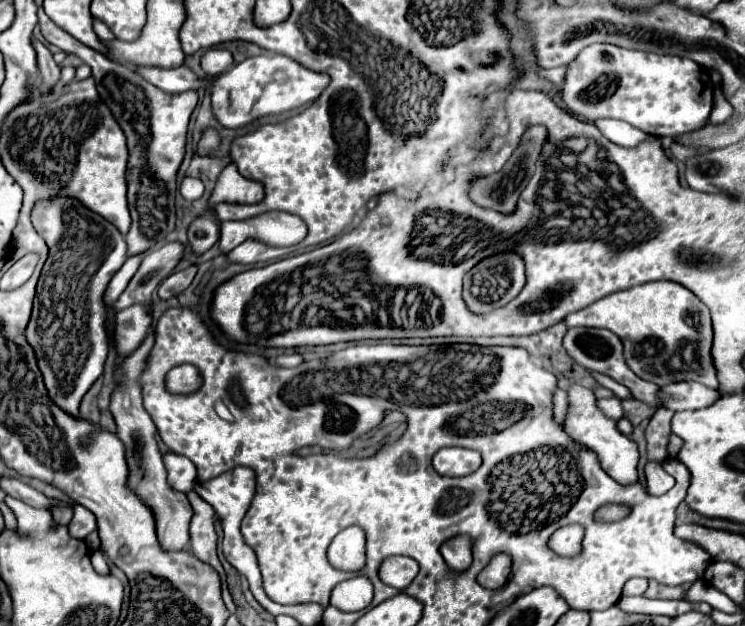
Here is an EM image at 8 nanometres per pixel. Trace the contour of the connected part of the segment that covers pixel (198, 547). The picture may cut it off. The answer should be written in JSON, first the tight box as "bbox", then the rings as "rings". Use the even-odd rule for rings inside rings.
{"bbox":[186,491,225,585],"rings":[[[189,491],[186,495],[191,501],[193,511],[195,511],[189,529],[190,549],[193,551],[193,555],[197,555],[197,559],[211,565],[221,575],[221,581],[225,585],[225,571],[223,571],[219,557],[217,557],[217,533],[213,527],[215,511],[209,503],[205,503],[201,497],[197,497],[195,491]]]}

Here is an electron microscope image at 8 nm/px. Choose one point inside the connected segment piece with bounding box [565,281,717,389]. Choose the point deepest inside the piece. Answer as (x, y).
(666, 331)

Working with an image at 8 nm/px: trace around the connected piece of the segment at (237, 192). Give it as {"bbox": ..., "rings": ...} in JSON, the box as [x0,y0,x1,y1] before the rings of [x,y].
{"bbox":[211,163,263,207],"rings":[[[231,163],[221,175],[215,185],[211,205],[215,207],[221,201],[229,203],[257,203],[263,197],[263,189],[259,183],[249,181],[237,173],[237,167]]]}

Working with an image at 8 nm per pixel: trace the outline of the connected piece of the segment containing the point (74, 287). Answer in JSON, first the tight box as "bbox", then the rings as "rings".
{"bbox":[25,197,127,417],"rings":[[[75,197],[41,199],[35,203],[31,219],[49,245],[49,257],[37,283],[25,339],[35,351],[49,399],[77,417],[83,395],[103,373],[109,355],[103,293],[127,259],[127,243],[113,223],[89,211]]]}

